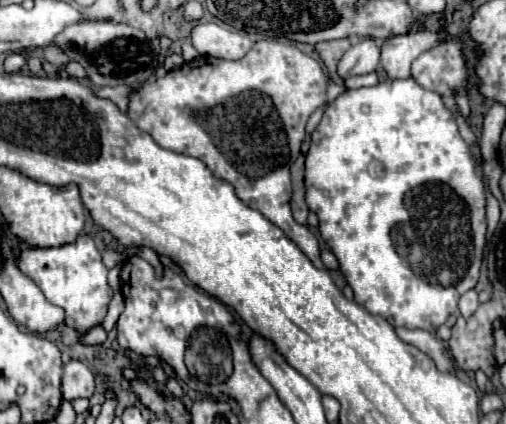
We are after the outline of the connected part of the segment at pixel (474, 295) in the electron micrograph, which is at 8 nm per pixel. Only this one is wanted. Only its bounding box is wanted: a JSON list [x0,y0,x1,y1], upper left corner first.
[458,290,480,318]

